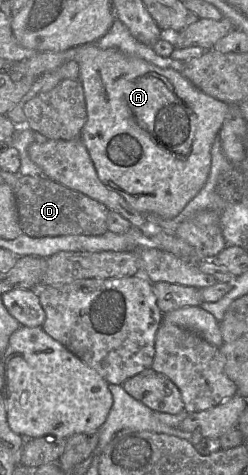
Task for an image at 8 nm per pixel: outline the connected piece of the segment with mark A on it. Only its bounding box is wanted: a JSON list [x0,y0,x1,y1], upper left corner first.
[16,42,230,219]

